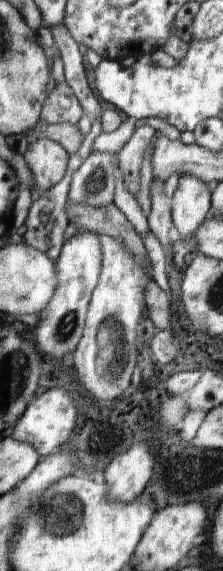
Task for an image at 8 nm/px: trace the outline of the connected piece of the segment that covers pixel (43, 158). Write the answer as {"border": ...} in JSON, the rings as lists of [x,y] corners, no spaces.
{"border":[[[48,139],[37,140],[29,143],[23,158],[31,168],[40,192],[49,191],[57,182],[66,180],[70,155],[61,144]]]}

